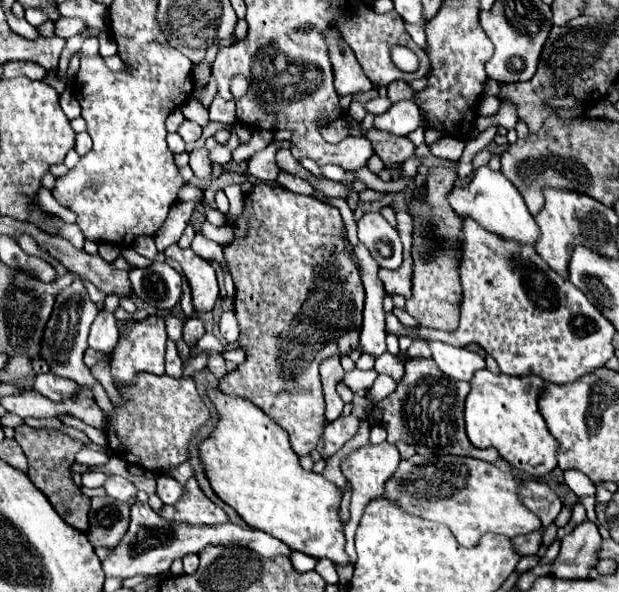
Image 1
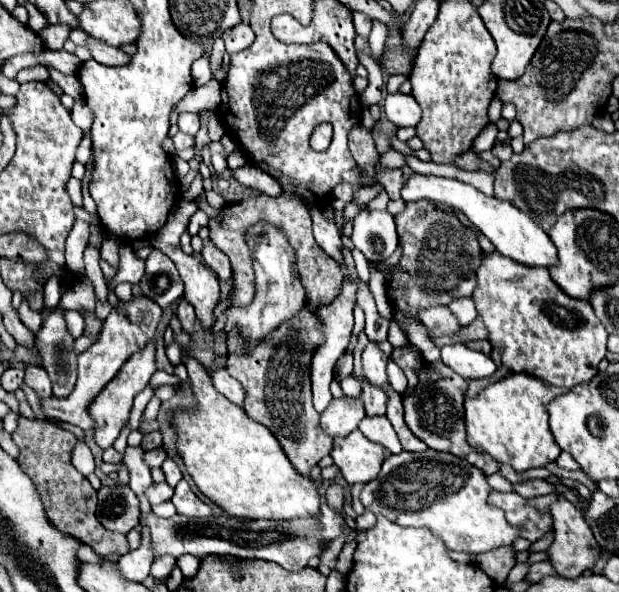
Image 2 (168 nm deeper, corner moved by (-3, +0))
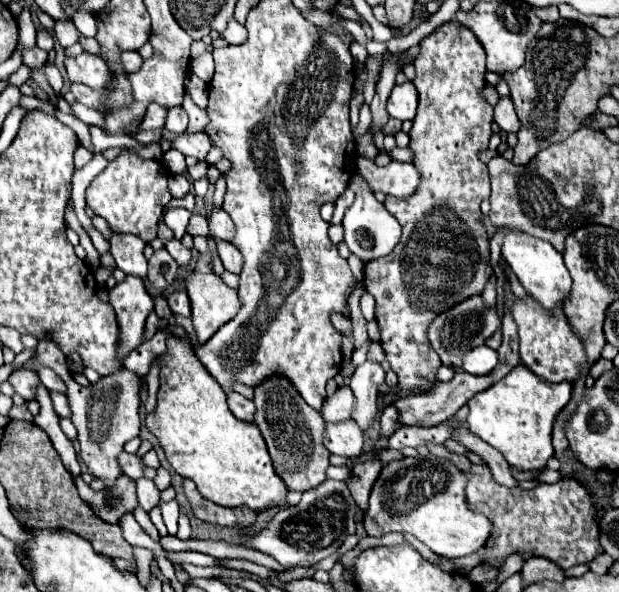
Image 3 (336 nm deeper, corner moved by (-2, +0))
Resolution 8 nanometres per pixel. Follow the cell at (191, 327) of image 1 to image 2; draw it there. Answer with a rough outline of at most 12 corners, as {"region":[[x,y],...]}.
{"region":[[182,300],[178,320],[186,334],[194,332],[194,308]]}

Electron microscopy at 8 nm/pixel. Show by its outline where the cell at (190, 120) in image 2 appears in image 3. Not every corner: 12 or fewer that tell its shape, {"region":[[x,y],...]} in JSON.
{"region":[[181,106],[169,108],[165,130],[183,134],[187,112]]}

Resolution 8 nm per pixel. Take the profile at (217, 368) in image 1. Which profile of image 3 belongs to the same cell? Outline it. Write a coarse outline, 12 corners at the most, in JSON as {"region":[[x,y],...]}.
{"region":[[237,392],[227,396],[237,420],[253,422],[255,404]]}

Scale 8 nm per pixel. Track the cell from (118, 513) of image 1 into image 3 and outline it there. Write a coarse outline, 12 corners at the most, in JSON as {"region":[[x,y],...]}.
{"region":[[119,476],[115,490],[91,490],[75,478],[79,496],[97,516],[117,524],[137,506],[135,480]]}

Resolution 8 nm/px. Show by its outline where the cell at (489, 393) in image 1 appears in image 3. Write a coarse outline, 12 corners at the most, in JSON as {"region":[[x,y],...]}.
{"region":[[513,368],[473,396],[469,428],[519,470],[543,470],[571,382]]}

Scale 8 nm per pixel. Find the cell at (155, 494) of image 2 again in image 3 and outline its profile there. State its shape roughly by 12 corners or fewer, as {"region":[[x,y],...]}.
{"region":[[137,480],[137,500],[147,512],[159,504],[153,480]]}

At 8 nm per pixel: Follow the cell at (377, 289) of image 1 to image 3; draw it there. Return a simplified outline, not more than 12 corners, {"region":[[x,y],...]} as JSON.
{"region":[[363,362],[351,376],[355,408],[351,418],[361,432],[377,418],[377,386],[385,370]]}

